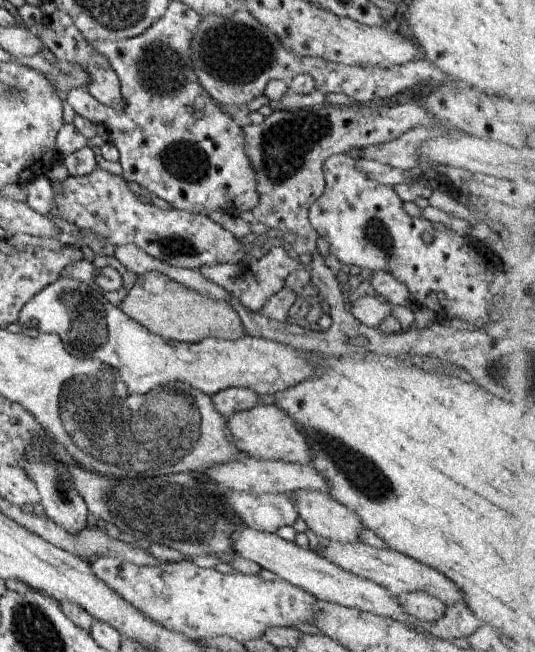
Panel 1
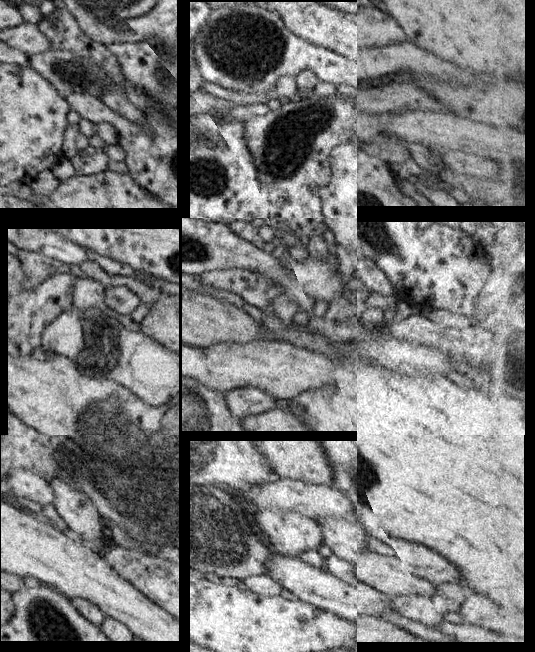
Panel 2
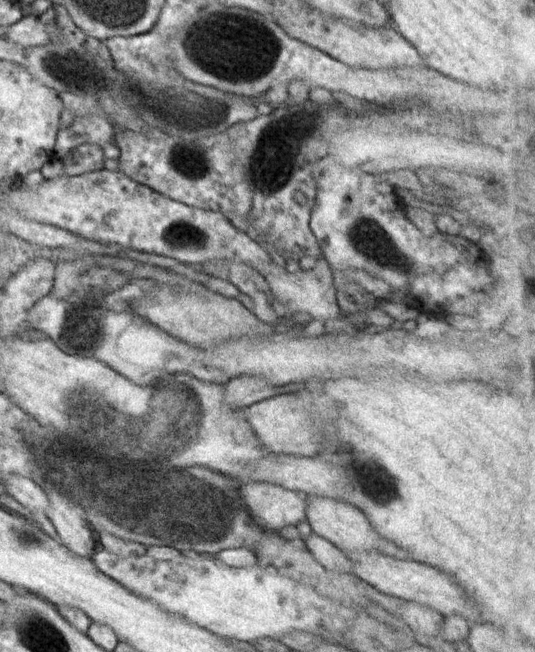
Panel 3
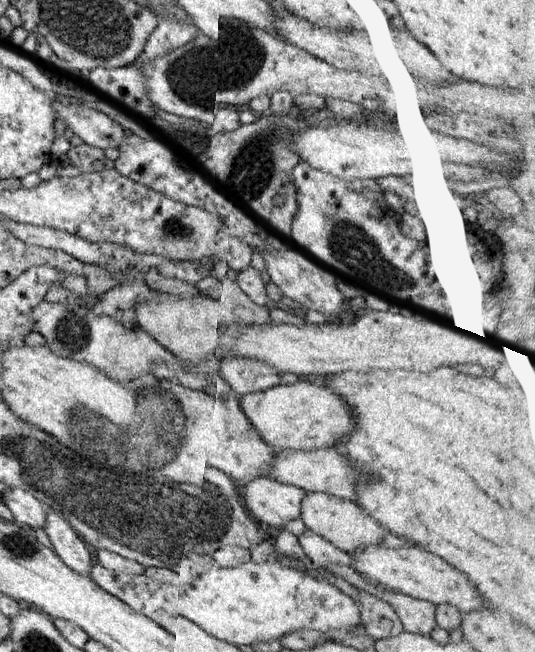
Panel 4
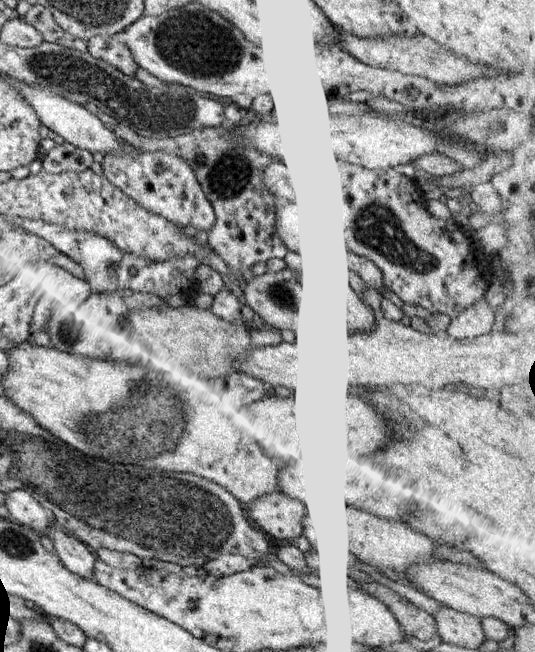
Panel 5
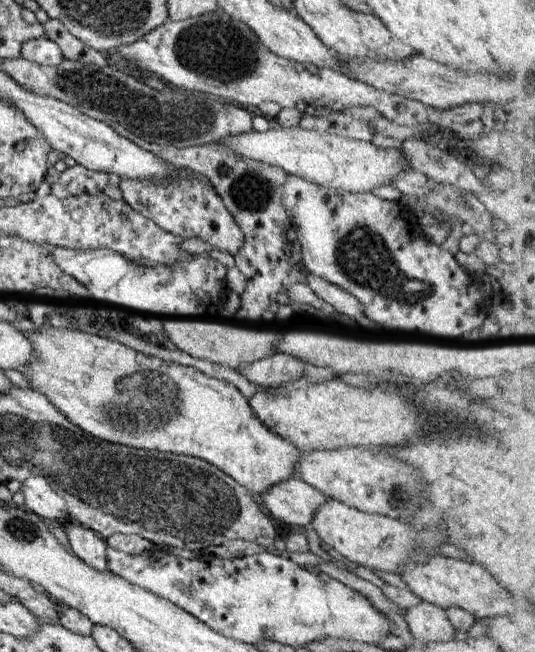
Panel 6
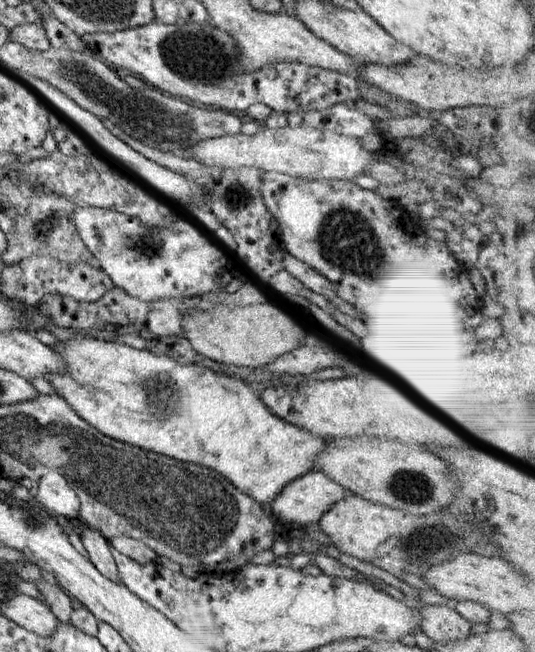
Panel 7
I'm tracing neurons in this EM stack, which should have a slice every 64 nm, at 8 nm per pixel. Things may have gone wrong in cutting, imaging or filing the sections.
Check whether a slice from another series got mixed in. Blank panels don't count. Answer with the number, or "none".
none

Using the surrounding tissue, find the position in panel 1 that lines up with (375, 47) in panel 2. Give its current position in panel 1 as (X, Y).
(392, 69)

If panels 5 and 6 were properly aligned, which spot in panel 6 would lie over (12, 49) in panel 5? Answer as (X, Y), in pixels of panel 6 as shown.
(29, 65)

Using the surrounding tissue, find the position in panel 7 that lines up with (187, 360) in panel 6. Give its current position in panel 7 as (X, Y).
(199, 359)

